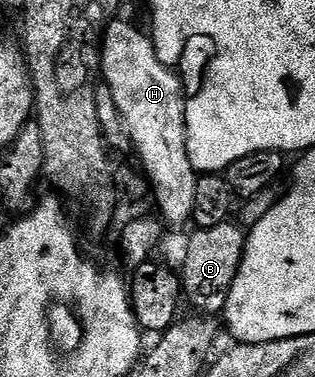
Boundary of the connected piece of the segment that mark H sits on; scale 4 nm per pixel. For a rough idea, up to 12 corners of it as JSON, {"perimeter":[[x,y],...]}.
{"perimeter":[[108,21],[102,81],[168,227],[188,225],[197,172],[187,104],[150,33]]}

